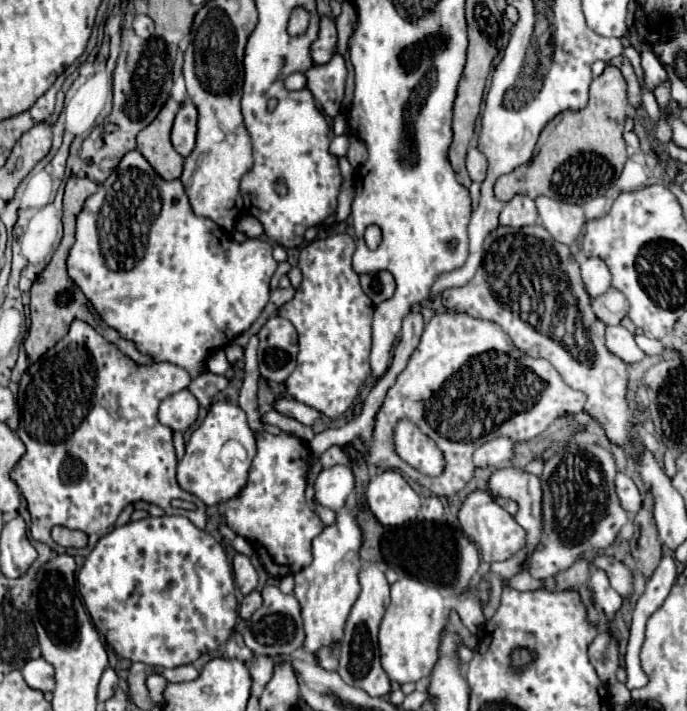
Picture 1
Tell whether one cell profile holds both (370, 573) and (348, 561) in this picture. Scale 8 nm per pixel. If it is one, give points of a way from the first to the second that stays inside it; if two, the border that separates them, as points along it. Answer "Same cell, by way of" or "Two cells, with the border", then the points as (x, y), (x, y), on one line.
Two cells, with the border (338, 646), (343, 639), (345, 624), (351, 613), (351, 608), (360, 594), (358, 575), (363, 562)

